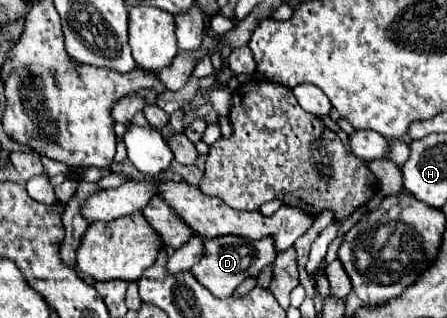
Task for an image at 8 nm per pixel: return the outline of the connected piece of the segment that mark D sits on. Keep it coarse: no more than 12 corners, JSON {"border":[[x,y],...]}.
{"border":[[272,237],[204,241],[190,271],[218,299],[278,255]]}

